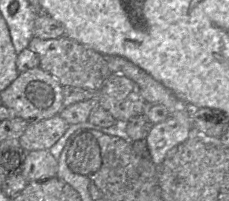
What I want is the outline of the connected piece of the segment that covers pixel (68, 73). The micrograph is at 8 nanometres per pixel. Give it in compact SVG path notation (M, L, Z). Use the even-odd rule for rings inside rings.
M64 35L57 39L43 40L33 36L28 49L39 57L39 67L58 80L62 87L71 86L97 93L112 74L105 57Z

